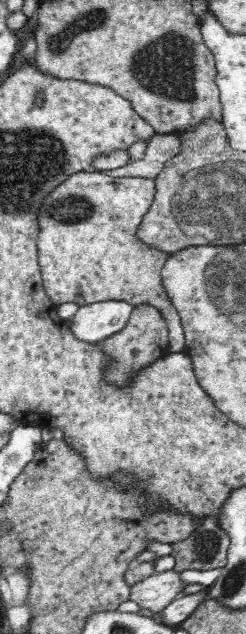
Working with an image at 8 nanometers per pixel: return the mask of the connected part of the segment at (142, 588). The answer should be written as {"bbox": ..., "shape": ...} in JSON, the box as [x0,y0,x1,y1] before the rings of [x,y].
{"bbox":[130,570,186,617],"shape":[[[174,570],[166,574],[150,576],[131,587],[130,598],[142,610],[148,610],[155,616],[164,617],[166,608],[174,600],[184,597],[186,584]]]}

